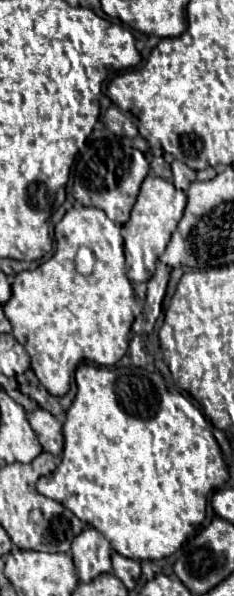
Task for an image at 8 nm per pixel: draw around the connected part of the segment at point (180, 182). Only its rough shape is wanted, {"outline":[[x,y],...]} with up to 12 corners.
{"outline":[[182,161],[171,163],[172,181],[178,189],[188,191],[196,171]]}

